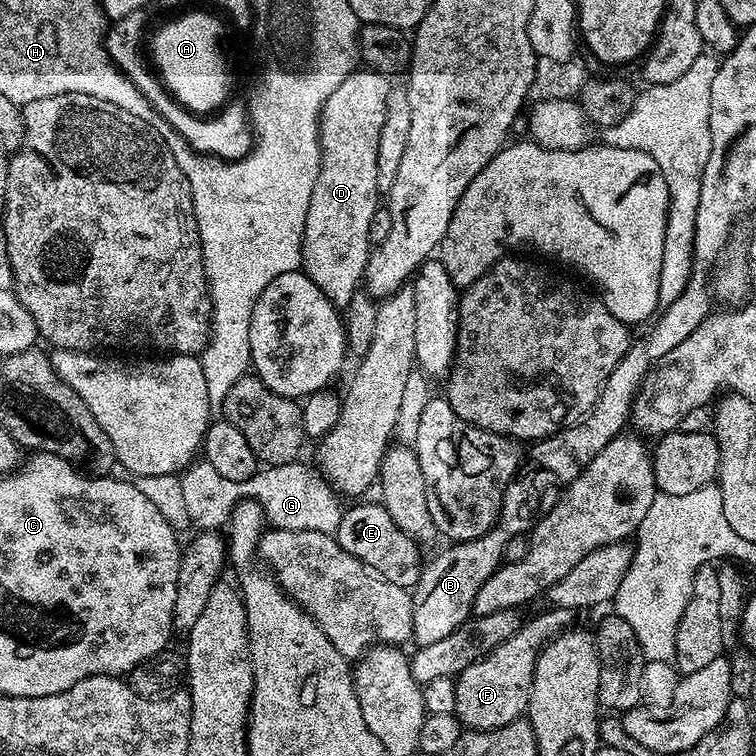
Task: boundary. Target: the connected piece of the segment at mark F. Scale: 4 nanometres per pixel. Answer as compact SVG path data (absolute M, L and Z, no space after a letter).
M551 607L547 611L533 620L525 619L517 632L506 638L506 642L502 642L502 646L490 650L490 654L466 666L466 670L462 670L459 676L455 677L454 715L465 729L473 732L493 732L495 728L519 720L527 713L530 690L534 682L534 666L540 657L540 649L573 623L573 613L569 609Z

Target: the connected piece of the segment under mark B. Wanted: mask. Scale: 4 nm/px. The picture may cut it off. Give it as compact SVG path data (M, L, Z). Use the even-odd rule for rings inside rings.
M548 437L537 441L531 448L533 448L530 452L531 468L525 472L524 476L522 474L515 477L503 491L499 514L492 528L478 538L457 541L449 545L450 548L442 551L429 565L427 563L421 569L419 581L412 589L412 609L414 610L412 634L413 641L418 646L429 645L430 642L438 642L439 639L446 638L447 634L452 633L454 629L471 617L474 598L477 596L478 590L481 589L483 582L486 582L503 563L506 546L510 540L532 530L536 518L534 509L539 506L540 500L545 498L550 490L550 485L561 483L560 485L567 486L571 484L580 473L581 467L598 456L598 453L592 452L592 444L552 444Z

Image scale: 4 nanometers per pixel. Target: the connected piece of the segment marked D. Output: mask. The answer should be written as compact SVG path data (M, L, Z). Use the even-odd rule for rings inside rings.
M357 70L345 78L342 86L326 98L320 111L320 177L314 182L314 194L310 194L310 210L306 210L302 270L326 294L337 310L343 310L350 298L361 287L364 267L368 261L370 245L370 218L378 207L378 134L382 134L382 122L386 118L386 98L392 84L381 72Z

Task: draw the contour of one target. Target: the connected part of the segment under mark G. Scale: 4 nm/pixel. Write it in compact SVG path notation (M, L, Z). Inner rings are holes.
M203 460L195 461L186 468L181 475L182 495L185 501L185 508L192 524L200 530L220 530L230 521L233 510L243 500L254 500L258 502L260 509L263 510L265 521L272 527L286 530L313 530L315 533L330 533L335 535L338 526L341 525L341 518L344 513L343 506L339 502L340 498L331 484L320 476L312 467L308 468L295 460L290 463L271 464L257 469L255 474L245 480L245 482L231 481L225 478L214 466Z

